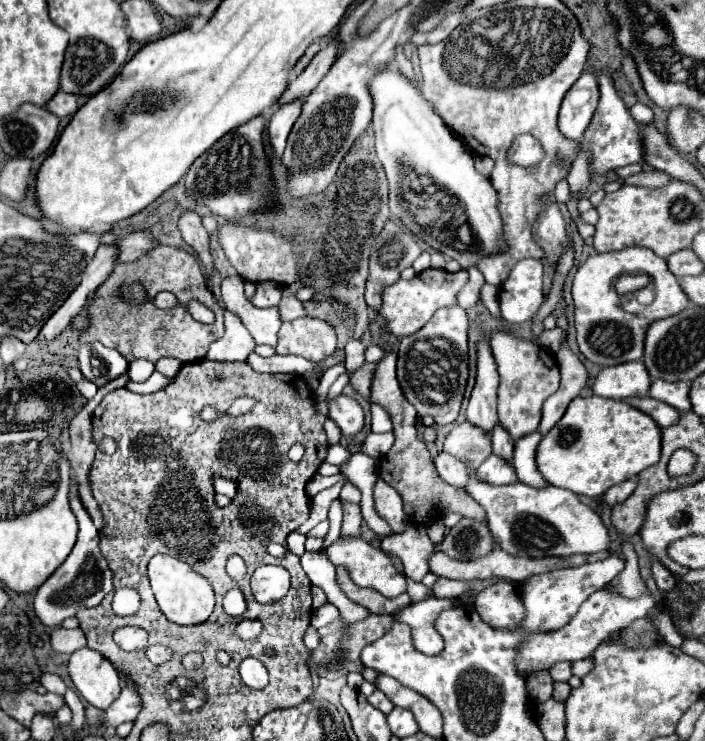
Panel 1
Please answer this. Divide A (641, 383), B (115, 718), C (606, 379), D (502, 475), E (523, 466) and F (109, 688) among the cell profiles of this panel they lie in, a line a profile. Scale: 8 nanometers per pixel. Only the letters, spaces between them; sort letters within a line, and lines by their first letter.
A C
B
D
E
F

